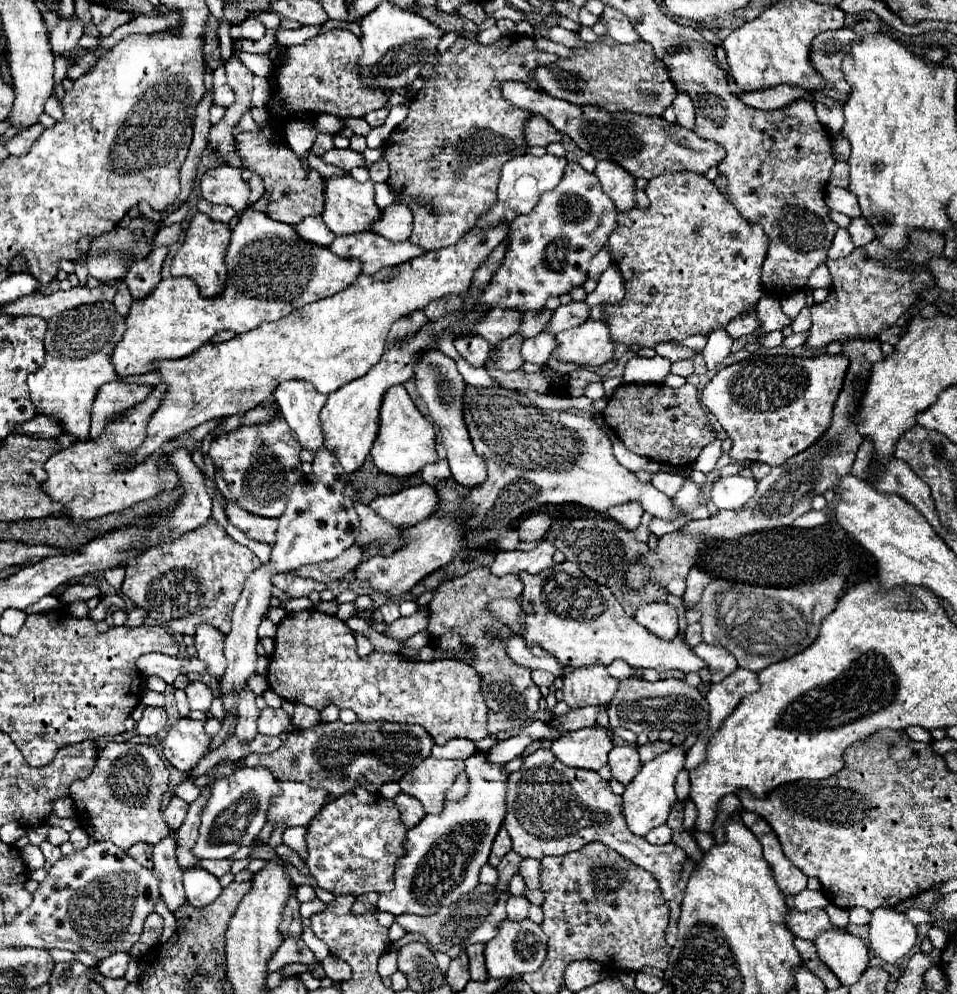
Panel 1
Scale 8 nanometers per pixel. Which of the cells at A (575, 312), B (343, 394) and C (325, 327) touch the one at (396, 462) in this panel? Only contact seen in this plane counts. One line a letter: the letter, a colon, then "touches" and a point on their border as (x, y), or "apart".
A: apart
B: touches (378, 415)
C: apart

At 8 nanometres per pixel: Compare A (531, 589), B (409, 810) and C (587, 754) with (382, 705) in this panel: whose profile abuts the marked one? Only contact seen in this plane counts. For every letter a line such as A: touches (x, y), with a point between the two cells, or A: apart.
A: apart
B: apart
C: apart

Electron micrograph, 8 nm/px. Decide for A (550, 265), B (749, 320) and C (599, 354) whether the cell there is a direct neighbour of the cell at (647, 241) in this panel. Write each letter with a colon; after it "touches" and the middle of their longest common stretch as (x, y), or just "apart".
A: touches (614, 229)
B: touches (739, 315)
C: touches (608, 331)

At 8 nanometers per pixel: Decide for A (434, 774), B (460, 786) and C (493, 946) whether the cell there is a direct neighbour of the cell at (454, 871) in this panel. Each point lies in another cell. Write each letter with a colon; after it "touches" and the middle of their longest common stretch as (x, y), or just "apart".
A: touches (439, 812)
B: touches (465, 792)
C: apart

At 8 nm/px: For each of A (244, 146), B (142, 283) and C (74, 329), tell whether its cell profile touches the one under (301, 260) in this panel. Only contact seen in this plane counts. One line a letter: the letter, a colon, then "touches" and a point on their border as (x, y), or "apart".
A: touches (277, 220)
B: touches (149, 292)
C: touches (115, 346)

